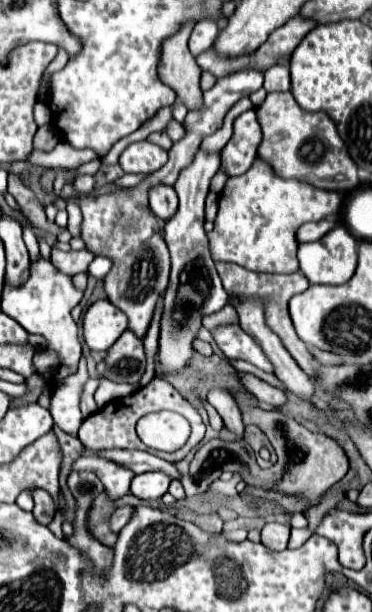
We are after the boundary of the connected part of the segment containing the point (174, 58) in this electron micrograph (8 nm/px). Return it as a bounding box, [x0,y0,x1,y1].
[159,22,203,110]

